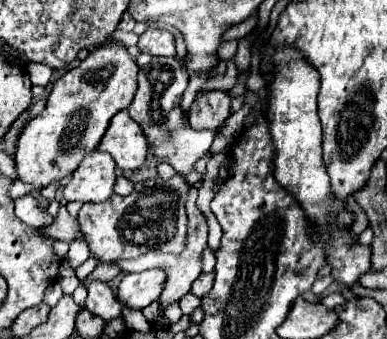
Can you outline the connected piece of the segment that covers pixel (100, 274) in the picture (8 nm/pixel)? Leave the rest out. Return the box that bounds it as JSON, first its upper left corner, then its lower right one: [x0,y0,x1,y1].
[84,265,122,283]

